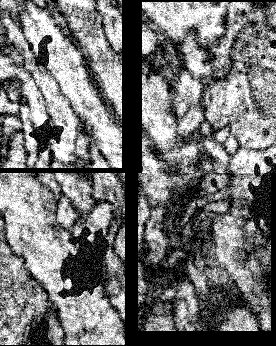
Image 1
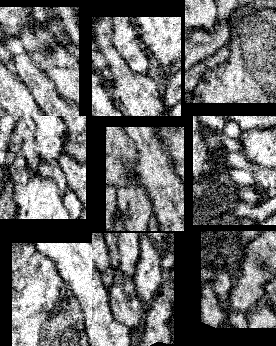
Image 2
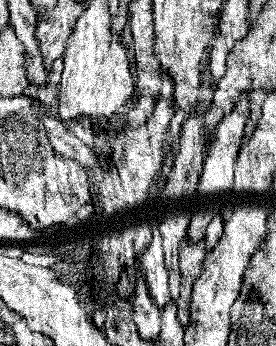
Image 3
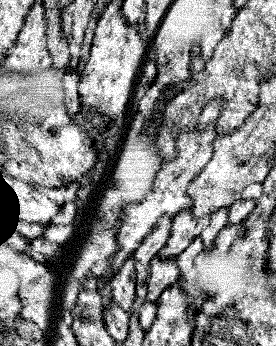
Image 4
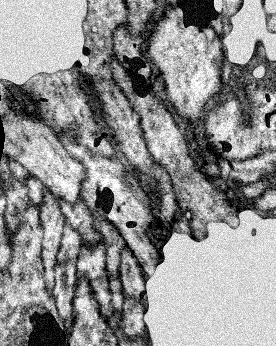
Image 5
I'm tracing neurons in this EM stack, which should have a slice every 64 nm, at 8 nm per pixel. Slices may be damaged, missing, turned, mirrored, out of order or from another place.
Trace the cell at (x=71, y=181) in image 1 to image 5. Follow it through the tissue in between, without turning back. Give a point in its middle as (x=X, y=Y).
(x=77, y=216)

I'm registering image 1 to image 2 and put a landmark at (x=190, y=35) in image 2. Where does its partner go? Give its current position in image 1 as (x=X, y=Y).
(x=197, y=62)

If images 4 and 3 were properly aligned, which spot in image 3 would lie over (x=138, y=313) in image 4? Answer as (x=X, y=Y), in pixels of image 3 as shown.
(x=172, y=321)

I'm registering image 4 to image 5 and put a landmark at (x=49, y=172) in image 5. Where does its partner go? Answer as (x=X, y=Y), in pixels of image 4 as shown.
(x=217, y=199)

